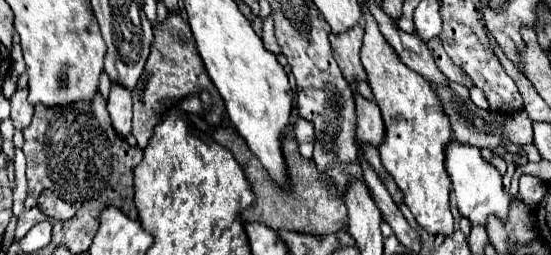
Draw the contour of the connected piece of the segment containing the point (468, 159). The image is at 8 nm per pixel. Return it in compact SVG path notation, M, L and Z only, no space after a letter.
M451 140L445 146L445 172L451 180L451 188L457 198L459 212L471 222L471 224L487 224L487 216L495 214L499 218L507 218L511 196L503 192L501 186L501 174L495 166L483 160L479 148L473 148L469 144L461 144Z

